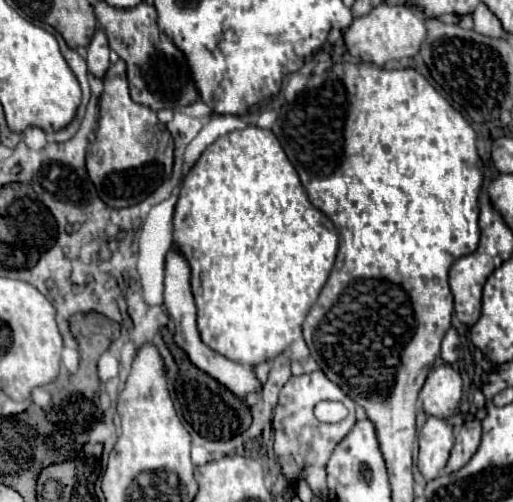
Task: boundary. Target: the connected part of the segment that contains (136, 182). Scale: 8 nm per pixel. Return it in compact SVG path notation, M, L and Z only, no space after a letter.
M123 60L111 64L103 84L99 128L95 140L87 146L87 174L107 206L127 208L143 202L159 184L163 184L165 178L171 176L173 138L165 126L159 126L157 114L151 108L131 100Z

